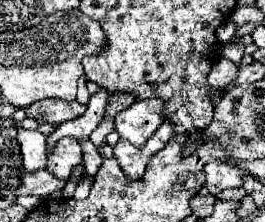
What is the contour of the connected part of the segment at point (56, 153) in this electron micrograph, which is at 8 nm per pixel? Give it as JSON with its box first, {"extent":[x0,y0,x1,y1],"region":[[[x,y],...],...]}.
{"extent":[48,138,82,180],"region":[[[62,138],[58,140],[56,148],[48,156],[48,172],[56,178],[66,180],[76,164],[82,162],[82,150],[78,140],[74,138]]]}

